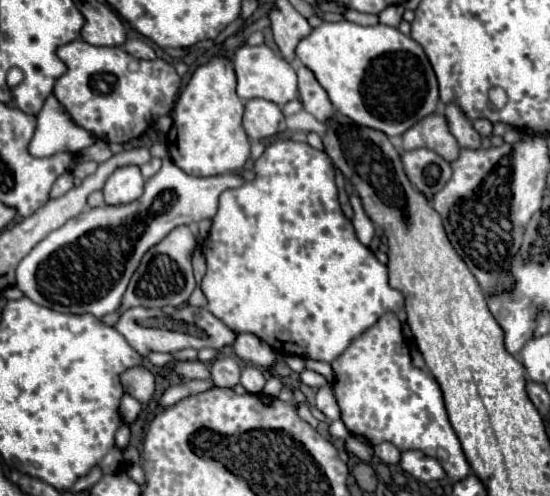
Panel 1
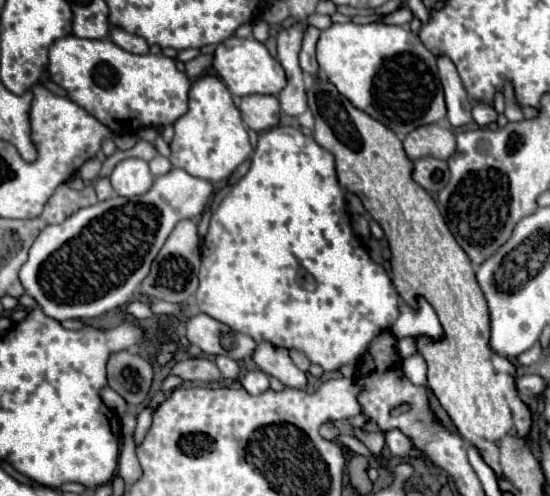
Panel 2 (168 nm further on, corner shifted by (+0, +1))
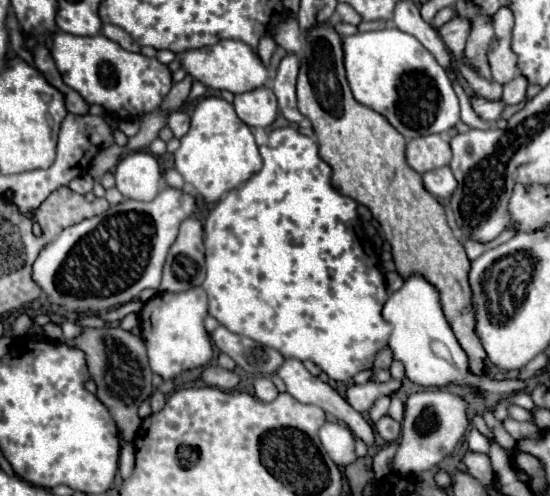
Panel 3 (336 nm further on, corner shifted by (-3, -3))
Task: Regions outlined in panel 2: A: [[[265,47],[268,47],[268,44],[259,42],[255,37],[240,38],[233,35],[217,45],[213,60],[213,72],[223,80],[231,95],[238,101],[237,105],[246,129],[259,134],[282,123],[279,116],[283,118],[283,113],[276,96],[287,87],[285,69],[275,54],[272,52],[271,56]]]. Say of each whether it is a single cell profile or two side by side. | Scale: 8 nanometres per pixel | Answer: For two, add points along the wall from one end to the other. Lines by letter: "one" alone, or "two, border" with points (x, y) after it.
A: two, border (275, 97), (269, 94), (253, 93), (245, 95), (238, 101)

